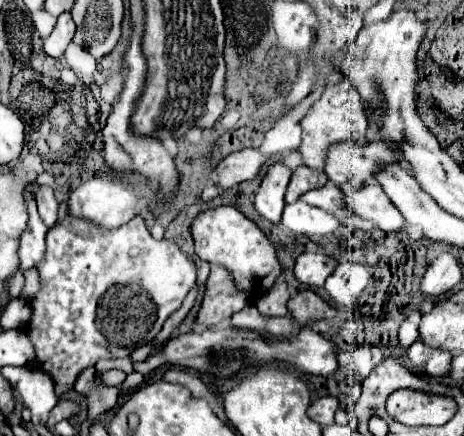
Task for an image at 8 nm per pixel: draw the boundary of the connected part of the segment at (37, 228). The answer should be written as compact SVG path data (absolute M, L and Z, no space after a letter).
M28 184L24 200L26 200L26 206L28 206L30 220L28 220L26 230L22 232L18 254L20 254L20 268L28 270L34 264L38 264L44 256L44 248L46 248L44 238L46 238L48 226L42 222L40 214L36 212L36 200L34 200L34 186L32 184Z

